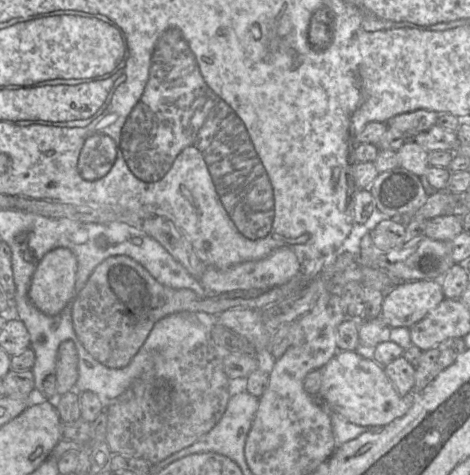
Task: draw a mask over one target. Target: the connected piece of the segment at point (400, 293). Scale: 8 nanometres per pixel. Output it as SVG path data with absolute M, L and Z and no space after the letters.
M441 281L401 282L385 294L381 318L391 328L410 328L444 299Z

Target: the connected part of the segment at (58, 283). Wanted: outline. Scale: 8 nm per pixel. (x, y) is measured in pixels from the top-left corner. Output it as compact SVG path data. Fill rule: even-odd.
M64 247L49 251L31 279L28 297L42 313L54 316L74 298L77 258Z

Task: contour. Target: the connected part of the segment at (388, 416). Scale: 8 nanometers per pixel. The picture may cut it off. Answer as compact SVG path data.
M338 351L321 368L320 393L331 409L351 423L361 426L386 426L405 415L414 401L413 391L400 395L384 367L356 351Z

